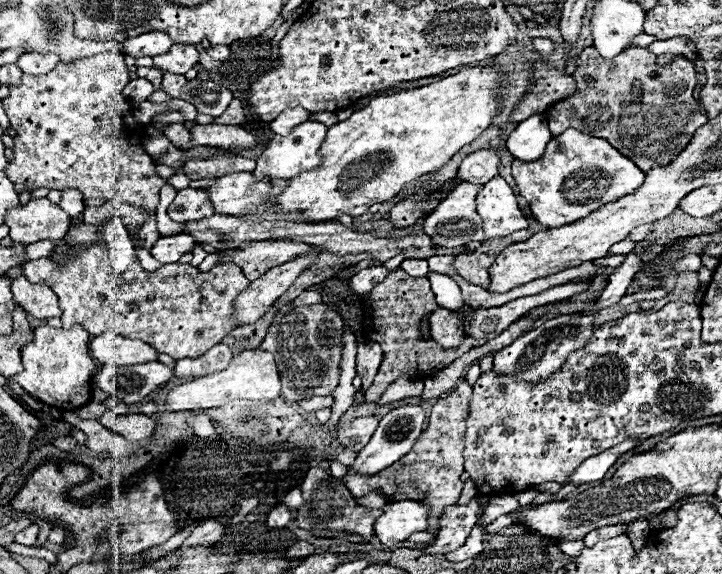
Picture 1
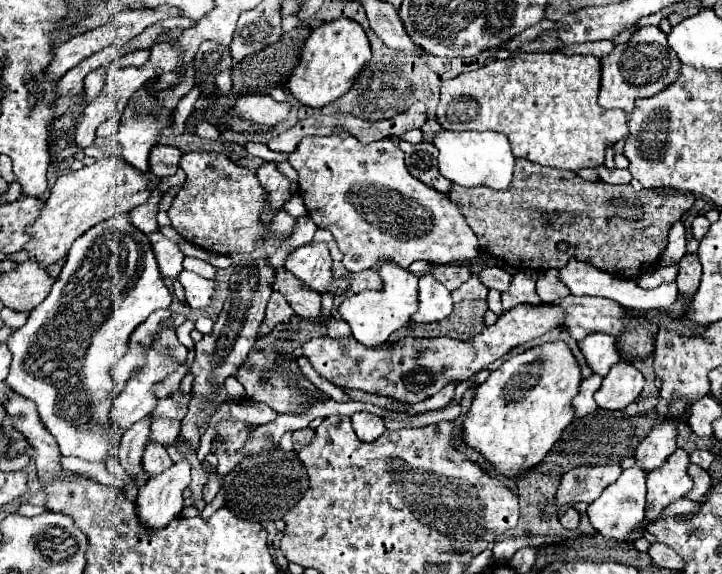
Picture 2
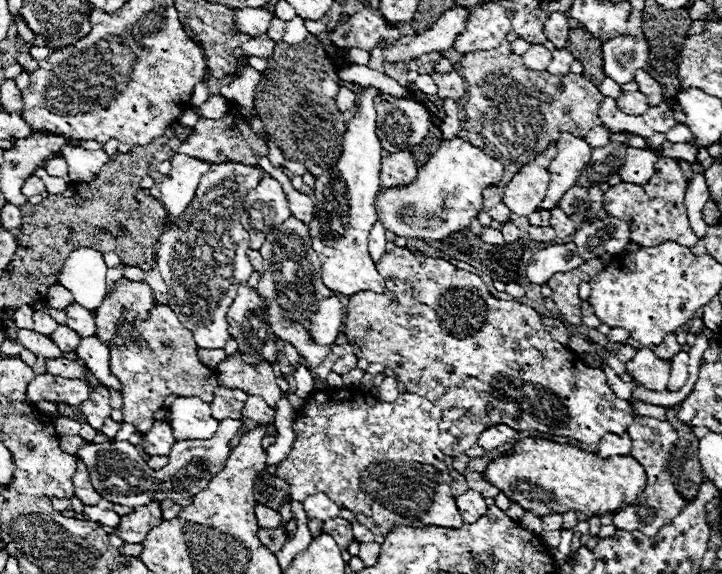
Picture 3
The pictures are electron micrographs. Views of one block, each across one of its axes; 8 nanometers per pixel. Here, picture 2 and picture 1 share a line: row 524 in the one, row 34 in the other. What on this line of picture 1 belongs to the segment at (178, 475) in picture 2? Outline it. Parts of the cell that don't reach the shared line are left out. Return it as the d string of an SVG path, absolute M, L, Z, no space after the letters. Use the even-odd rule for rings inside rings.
M150 32L144 36L136 36L136 38L128 38L122 44L122 54L128 54L132 58L144 58L144 56L160 56L166 54L172 46L172 40L168 34L162 32Z

